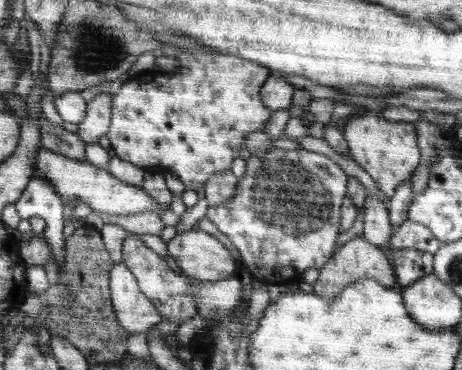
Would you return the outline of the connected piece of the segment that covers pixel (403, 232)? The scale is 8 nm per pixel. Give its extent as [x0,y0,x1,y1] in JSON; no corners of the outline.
[390,219,442,253]

